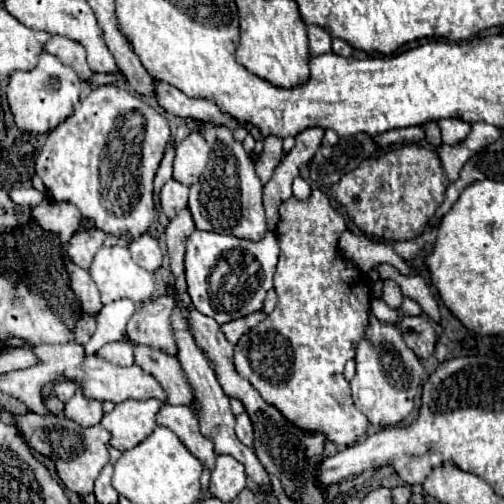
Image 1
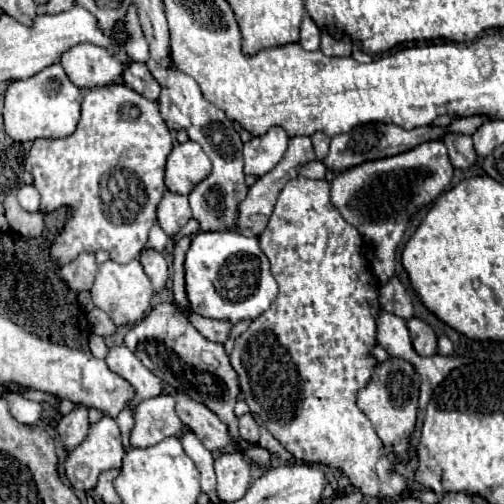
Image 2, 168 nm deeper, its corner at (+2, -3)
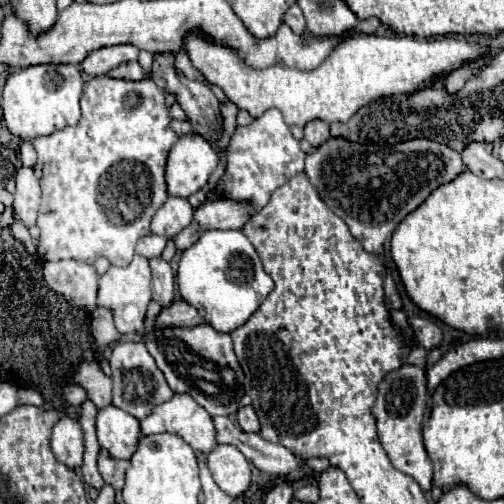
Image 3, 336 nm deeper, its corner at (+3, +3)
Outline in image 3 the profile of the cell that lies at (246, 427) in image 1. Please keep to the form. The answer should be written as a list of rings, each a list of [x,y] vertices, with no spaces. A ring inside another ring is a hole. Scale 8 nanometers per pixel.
[[[252,406],[238,410],[238,424],[242,426],[244,432],[260,432],[260,422]]]

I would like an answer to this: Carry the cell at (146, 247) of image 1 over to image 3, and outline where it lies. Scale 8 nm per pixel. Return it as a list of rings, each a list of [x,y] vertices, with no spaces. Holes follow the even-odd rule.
[[[150,258],[150,268],[152,268],[152,298],[166,308],[174,300],[174,274],[170,270],[170,264],[162,258]]]

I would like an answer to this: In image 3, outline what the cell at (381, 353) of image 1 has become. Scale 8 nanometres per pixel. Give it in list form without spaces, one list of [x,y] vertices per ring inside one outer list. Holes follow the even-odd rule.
[[[404,364],[398,370],[392,370],[390,374],[386,374],[384,380],[378,384],[372,414],[376,418],[380,442],[386,450],[388,458],[392,460],[392,464],[400,472],[412,476],[420,484],[422,490],[430,490],[430,486],[432,486],[432,462],[424,450],[422,432],[420,432],[424,408],[426,408],[424,368]]]

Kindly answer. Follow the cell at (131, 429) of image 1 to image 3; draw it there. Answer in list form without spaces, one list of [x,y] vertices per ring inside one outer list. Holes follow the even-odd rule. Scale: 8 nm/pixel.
[[[174,394],[170,400],[154,406],[152,412],[144,420],[140,420],[140,430],[142,430],[142,436],[160,434],[160,432],[178,434],[186,444],[190,444],[194,450],[200,450],[204,454],[208,454],[216,446],[216,440],[214,440],[216,432],[214,432],[210,414],[202,406],[198,406],[194,400],[190,400],[190,396],[186,394]]]

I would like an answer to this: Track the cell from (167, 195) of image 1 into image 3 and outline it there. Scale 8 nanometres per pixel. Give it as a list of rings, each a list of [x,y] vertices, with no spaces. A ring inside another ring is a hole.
[[[168,196],[168,200],[162,204],[162,208],[152,218],[152,232],[172,238],[190,224],[192,214],[194,214],[194,208],[190,206],[186,198]]]

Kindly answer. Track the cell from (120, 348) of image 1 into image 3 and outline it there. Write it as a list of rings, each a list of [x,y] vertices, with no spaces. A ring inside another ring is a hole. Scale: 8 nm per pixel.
[[[118,342],[112,350],[110,366],[112,366],[112,380],[114,380],[112,404],[132,414],[138,420],[146,418],[150,414],[150,408],[154,408],[154,404],[162,404],[162,400],[170,400],[170,396],[174,396],[162,372],[154,364],[154,358],[148,354],[142,342]]]

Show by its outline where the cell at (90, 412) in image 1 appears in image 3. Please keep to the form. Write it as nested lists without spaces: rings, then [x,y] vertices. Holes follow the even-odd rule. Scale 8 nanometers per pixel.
[[[60,418],[52,430],[52,452],[58,462],[68,468],[78,468],[84,454],[84,430],[74,418]]]

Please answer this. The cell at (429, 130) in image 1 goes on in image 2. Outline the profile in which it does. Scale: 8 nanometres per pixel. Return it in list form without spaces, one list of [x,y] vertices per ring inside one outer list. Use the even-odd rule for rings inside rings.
[[[431,140],[431,142],[419,144],[417,148],[407,150],[403,154],[395,154],[391,158],[379,158],[375,162],[363,162],[363,166],[353,166],[351,170],[343,170],[343,174],[335,174],[333,180],[329,182],[331,184],[331,204],[335,206],[335,210],[339,210],[339,214],[345,218],[345,222],[349,222],[351,226],[355,226],[359,230],[365,244],[371,246],[371,250],[373,250],[371,268],[381,284],[385,284],[395,274],[395,248],[401,242],[411,218],[419,210],[429,206],[447,188],[451,178],[453,178],[453,166],[447,156],[445,144],[439,140]]]

